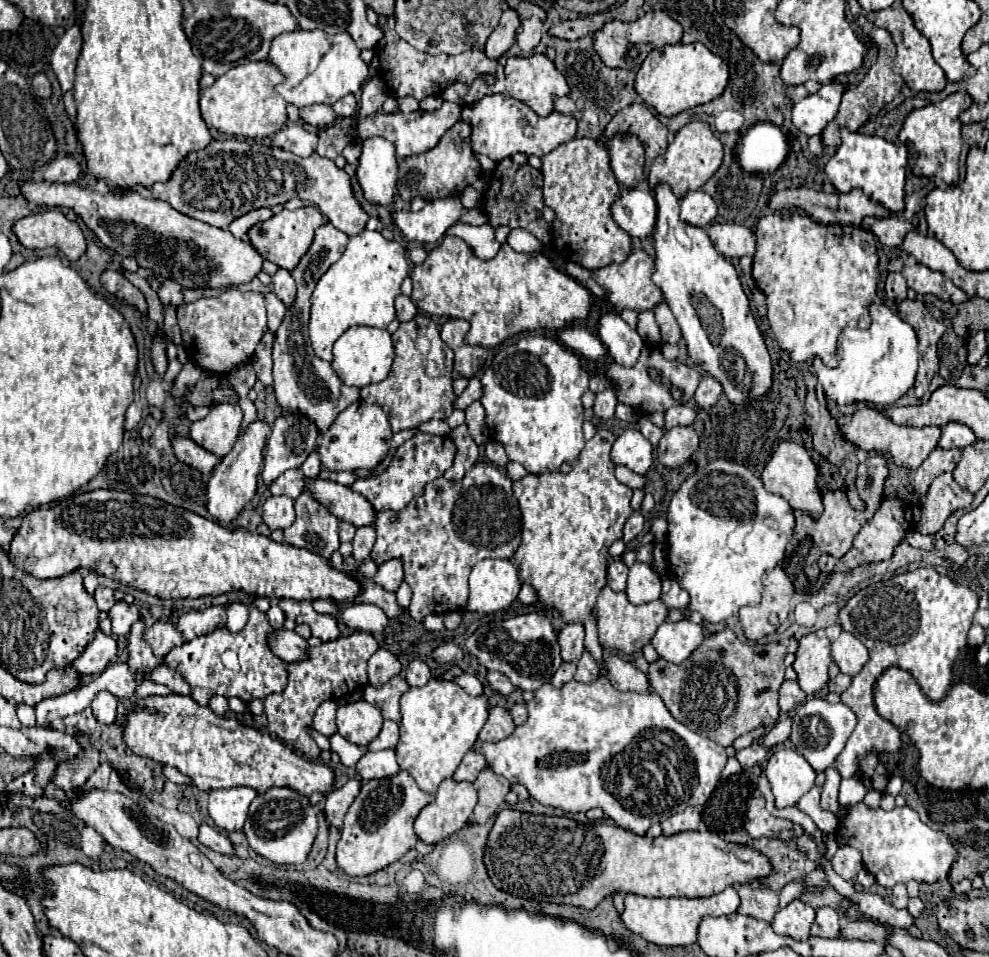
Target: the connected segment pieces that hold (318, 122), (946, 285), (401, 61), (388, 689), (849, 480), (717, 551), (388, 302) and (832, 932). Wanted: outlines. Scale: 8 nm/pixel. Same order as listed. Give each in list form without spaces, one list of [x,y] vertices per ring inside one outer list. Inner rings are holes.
[[[314,104],[314,106],[300,108],[300,118],[302,118],[302,122],[308,122],[312,126],[326,128],[326,126],[334,124],[336,112],[328,104]]]
[[[916,262],[916,264],[906,264],[902,274],[906,272],[906,282],[908,288],[920,292],[920,294],[934,294],[942,300],[950,300],[950,302],[964,302],[968,300],[968,296],[952,284],[952,280],[948,280],[944,274],[930,270],[928,266]]]
[[[378,16],[378,28],[384,32],[384,38],[376,46],[380,58],[380,78],[386,82],[390,94],[394,96],[414,96],[418,102],[422,102],[428,96],[438,96],[440,86],[442,92],[454,82],[462,82],[470,86],[476,76],[494,74],[498,68],[498,62],[490,60],[482,50],[468,50],[456,56],[448,56],[448,54],[432,56],[426,52],[418,52],[394,32],[392,16]]]
[[[394,676],[390,678],[386,684],[382,686],[372,686],[368,684],[364,690],[362,690],[362,698],[370,704],[374,704],[376,708],[380,708],[382,716],[388,718],[388,720],[394,720],[394,722],[400,722],[400,706],[398,706],[398,700],[400,696],[408,690],[408,682],[402,678],[402,676]]]
[[[814,389],[808,390],[805,408],[811,416],[810,433],[814,436],[814,450],[820,452],[826,460],[839,467],[844,476],[848,500],[856,510],[864,510],[864,502],[858,498],[855,490],[855,479],[859,461],[857,448],[846,442],[840,432],[838,422],[829,414],[828,409],[821,407]]]
[[[714,460],[686,478],[670,500],[666,520],[670,570],[680,580],[680,586],[690,594],[690,610],[698,612],[706,622],[722,622],[738,614],[742,606],[756,606],[760,602],[762,580],[784,560],[786,544],[794,530],[792,506],[784,498],[768,492],[762,480],[746,466],[730,460]]]
[[[368,232],[350,238],[344,254],[320,278],[312,294],[310,310],[310,342],[318,358],[332,362],[334,342],[354,324],[386,328],[396,312],[394,298],[400,294],[400,284],[408,276],[406,250],[400,242],[386,240],[380,232]]]
[[[818,908],[816,910],[816,920],[812,924],[812,936],[838,938],[838,934],[840,934],[838,912],[834,908]]]

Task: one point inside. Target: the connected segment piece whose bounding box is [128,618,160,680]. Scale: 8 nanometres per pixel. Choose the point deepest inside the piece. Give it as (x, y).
(140, 657)

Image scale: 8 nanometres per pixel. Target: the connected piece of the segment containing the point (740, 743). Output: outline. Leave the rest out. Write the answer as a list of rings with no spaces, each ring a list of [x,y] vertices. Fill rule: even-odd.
[[[762,726],[755,730],[752,730],[746,734],[739,736],[734,742],[733,747],[738,751],[750,746],[755,737],[761,737],[766,731],[766,727]]]

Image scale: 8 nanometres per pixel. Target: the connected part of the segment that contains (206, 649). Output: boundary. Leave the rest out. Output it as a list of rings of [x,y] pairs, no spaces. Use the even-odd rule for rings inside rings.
[[[248,604],[248,622],[246,622],[246,626],[244,626],[240,632],[232,634],[226,626],[224,626],[224,628],[216,628],[212,634],[204,634],[204,636],[200,636],[200,638],[194,638],[192,642],[184,642],[182,646],[172,648],[172,650],[164,656],[164,662],[166,662],[170,668],[178,670],[178,674],[188,682],[188,686],[190,686],[190,696],[192,696],[192,700],[198,702],[200,706],[208,706],[210,698],[216,696],[216,694],[226,696],[226,698],[236,696],[236,698],[240,698],[240,700],[244,700],[244,702],[252,702],[252,700],[256,700],[256,698],[264,700],[264,698],[270,696],[270,694],[280,694],[280,690],[284,690],[284,686],[286,686],[286,682],[288,682],[288,678],[286,678],[286,664],[284,664],[278,656],[274,656],[274,654],[270,652],[268,644],[266,644],[266,638],[270,636],[270,632],[272,632],[272,626],[268,624],[266,614],[260,612],[254,604]],[[223,654],[230,656],[230,662],[232,662],[232,656],[238,656],[238,664],[240,664],[238,670],[230,670],[229,667],[224,665],[224,659],[222,659]]]

